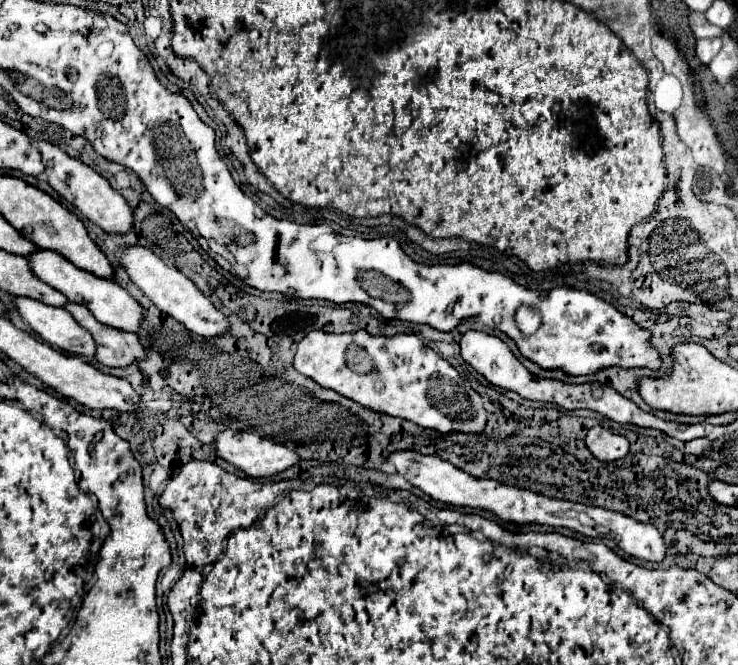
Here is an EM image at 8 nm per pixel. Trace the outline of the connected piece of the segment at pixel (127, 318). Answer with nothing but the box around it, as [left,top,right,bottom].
[28,249,144,333]

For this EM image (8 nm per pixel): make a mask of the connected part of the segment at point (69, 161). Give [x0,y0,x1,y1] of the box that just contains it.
[36,141,134,235]

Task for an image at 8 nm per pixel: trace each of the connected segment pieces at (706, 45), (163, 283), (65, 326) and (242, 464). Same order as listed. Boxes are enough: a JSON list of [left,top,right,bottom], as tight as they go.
[[696,39,722,65],[120,247,230,337],[16,297,96,355],[216,429,300,477]]

